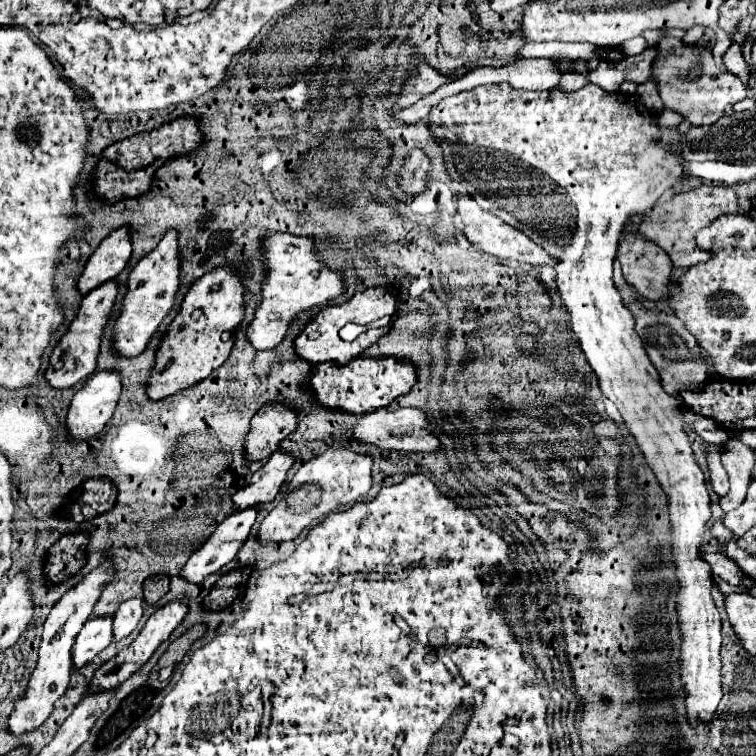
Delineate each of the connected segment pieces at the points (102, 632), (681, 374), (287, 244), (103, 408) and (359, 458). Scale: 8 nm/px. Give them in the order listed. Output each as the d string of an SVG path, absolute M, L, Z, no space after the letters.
M93 617L83 625L79 637L75 639L75 667L89 663L99 651L103 651L113 641L113 617Z
M615 261L613 263L615 271L613 271L613 281L615 285L621 289L621 295L623 295L623 301L625 305L629 305L631 313L635 315L635 329L643 341L643 347L649 355L649 359L653 361L653 365L657 367L659 375L661 375L661 385L667 393L671 395L679 395L679 391L683 389L703 389L709 381L715 379L715 375L711 375L713 367L711 367L711 361L709 357L705 357L703 349L699 353L699 343L697 339L687 331L687 327L683 325L681 319L677 319L675 315L667 315L667 313L651 313L651 311L645 311L641 307L635 305L635 299L637 295L629 289L627 281L623 279L621 275L621 265Z
M271 233L265 239L265 263L269 267L269 275L263 283L263 301L247 331L247 337L255 349L275 349L279 341L285 339L293 319L301 311L309 311L325 301L333 301L345 291L343 271L331 269L321 259L313 237Z
M115 369L97 371L73 397L67 415L69 435L77 441L97 435L111 419L119 395L121 395L121 373Z
M333 447L323 455L303 463L287 485L285 497L279 505L261 521L259 539L261 541L289 541L299 537L305 529L321 523L329 513L345 509L365 497L373 485L371 479L373 457L355 453L351 447Z

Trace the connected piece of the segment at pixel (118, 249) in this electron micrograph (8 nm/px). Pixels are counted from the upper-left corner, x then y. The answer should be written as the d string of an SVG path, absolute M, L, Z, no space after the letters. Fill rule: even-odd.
M127 225L115 229L109 237L105 237L103 243L89 257L79 277L77 289L81 291L81 295L87 295L91 289L99 287L103 281L115 279L129 263L131 251L133 251L131 231Z

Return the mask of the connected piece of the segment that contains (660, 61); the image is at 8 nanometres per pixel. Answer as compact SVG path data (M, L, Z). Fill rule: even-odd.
M672 37L663 38L658 45L655 69L650 78L659 83L659 93L665 109L681 113L691 125L711 125L723 117L723 111L727 107L745 99L745 85L741 83L741 79L731 73L719 71L715 67L711 51L695 49L691 45L685 45L682 39ZM699 59L705 63L705 71L701 73L701 77L697 77L697 81L685 81L685 71Z

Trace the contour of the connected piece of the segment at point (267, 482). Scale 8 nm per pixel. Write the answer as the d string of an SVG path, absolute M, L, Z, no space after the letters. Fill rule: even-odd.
M277 449L269 457L269 461L261 469L257 469L241 489L237 489L237 493L233 495L235 507L245 509L273 501L273 497L281 491L279 487L285 483L285 477L293 465L295 465L295 455Z

